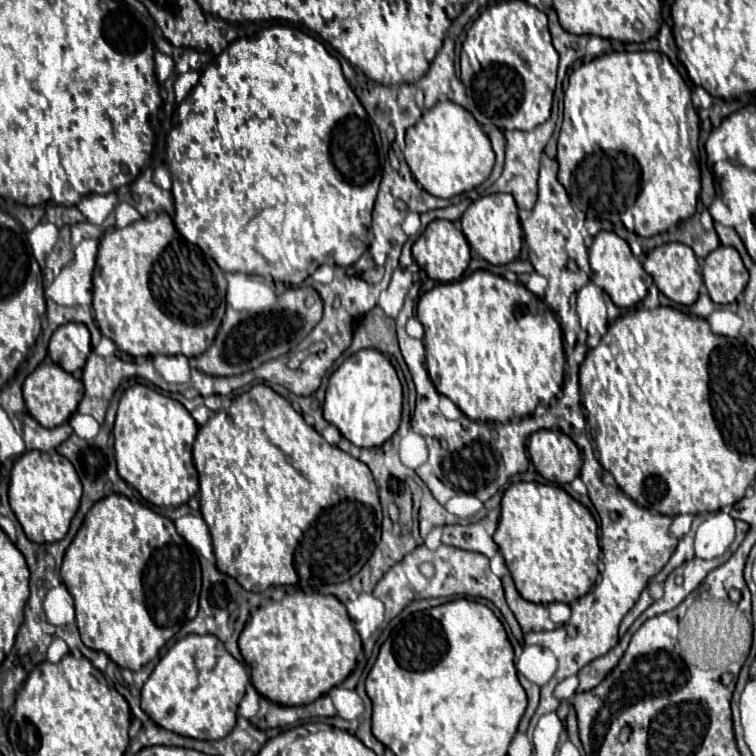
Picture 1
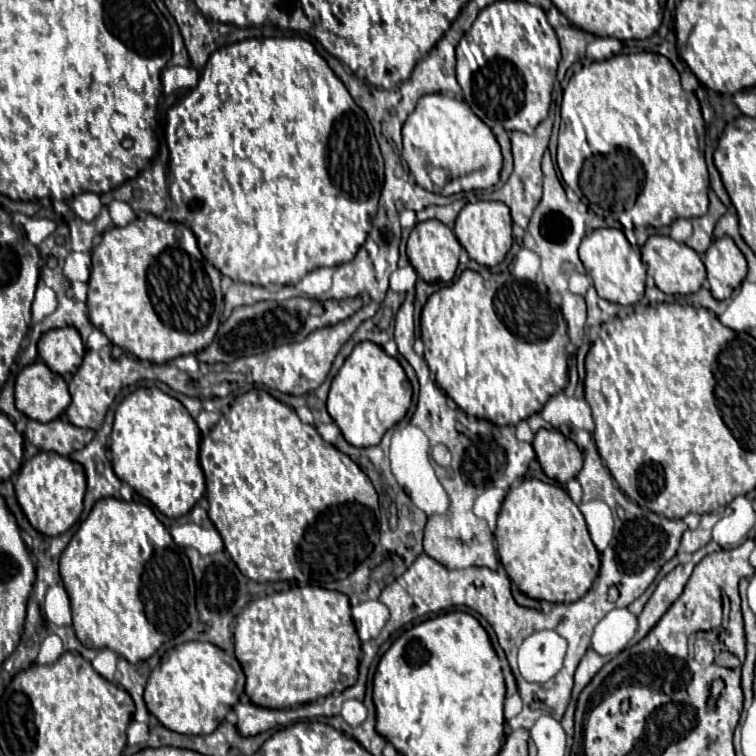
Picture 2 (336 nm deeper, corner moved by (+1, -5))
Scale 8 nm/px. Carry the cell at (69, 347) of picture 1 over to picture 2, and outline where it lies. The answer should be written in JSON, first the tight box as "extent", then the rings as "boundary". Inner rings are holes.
{"extent":[38,328,84,376],"boundary":[[[74,328],[50,330],[38,342],[38,354],[50,370],[68,376],[78,370],[84,358],[84,344]]]}

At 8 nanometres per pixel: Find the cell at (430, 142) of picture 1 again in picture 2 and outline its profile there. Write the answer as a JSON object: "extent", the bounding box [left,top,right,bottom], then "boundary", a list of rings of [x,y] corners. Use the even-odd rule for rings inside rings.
{"extent":[402,94,500,196],"boundary":[[[442,94],[422,96],[402,126],[402,140],[402,156],[408,162],[416,184],[432,194],[450,196],[468,190],[490,188],[500,178],[500,144],[492,130],[470,110],[470,106],[466,106],[464,100]]]}

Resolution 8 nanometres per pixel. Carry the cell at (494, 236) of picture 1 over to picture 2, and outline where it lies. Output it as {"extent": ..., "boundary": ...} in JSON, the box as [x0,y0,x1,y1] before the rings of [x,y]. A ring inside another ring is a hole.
{"extent":[454,202,512,266],"boundary":[[[474,202],[474,204],[466,204],[458,218],[456,218],[456,226],[454,226],[454,234],[458,238],[458,242],[462,244],[462,248],[468,252],[468,256],[472,260],[476,260],[482,266],[496,266],[504,260],[506,252],[512,246],[512,218],[510,218],[510,210],[506,204],[502,202]]]}

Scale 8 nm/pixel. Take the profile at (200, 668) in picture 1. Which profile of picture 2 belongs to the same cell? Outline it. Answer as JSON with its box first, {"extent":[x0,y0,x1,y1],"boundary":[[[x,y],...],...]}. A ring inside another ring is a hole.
{"extent":[144,642,244,734],"boundary":[[[184,642],[180,646],[170,648],[162,658],[160,664],[152,670],[144,700],[148,710],[170,730],[180,734],[212,734],[216,726],[224,720],[224,716],[232,710],[244,690],[244,672],[234,656],[228,656],[224,650],[210,642]]]}

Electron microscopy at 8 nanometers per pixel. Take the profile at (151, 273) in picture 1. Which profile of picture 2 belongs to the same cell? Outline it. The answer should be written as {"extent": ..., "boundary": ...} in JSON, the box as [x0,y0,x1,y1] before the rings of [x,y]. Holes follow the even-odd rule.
{"extent":[88,214,224,364],"boundary":[[[154,214],[136,218],[124,228],[112,226],[92,250],[92,270],[88,282],[88,316],[114,346],[132,352],[140,360],[164,364],[182,354],[204,350],[220,324],[224,296],[220,290],[220,272],[200,254],[192,230],[178,222],[164,222]]]}

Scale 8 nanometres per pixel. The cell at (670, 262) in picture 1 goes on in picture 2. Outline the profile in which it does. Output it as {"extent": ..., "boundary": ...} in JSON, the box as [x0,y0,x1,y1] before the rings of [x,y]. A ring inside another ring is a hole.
{"extent":[642,236,706,294],"boundary":[[[650,236],[642,246],[642,262],[646,264],[648,276],[666,294],[692,294],[700,290],[706,278],[706,270],[700,256],[690,246],[680,244],[670,236]]]}

